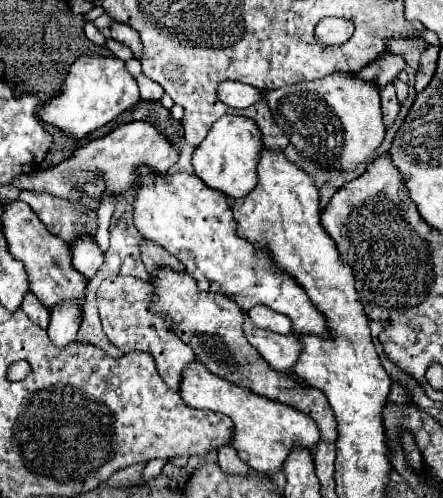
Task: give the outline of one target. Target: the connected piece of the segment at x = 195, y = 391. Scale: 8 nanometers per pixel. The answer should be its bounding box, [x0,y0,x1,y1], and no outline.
[179,359,319,475]

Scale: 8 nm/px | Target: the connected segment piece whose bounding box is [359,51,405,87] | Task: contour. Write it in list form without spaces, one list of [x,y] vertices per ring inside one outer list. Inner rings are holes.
[[[385,51],[381,59],[375,59],[373,63],[365,65],[359,71],[359,79],[375,83],[377,87],[383,87],[383,83],[391,83],[403,67],[405,67],[405,61],[401,55],[393,55]]]

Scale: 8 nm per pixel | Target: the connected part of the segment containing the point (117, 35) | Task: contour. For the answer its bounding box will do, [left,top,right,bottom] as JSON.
[111,23,141,57]

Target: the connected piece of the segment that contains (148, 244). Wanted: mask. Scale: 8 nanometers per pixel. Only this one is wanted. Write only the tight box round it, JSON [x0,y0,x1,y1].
[139,241,183,275]

